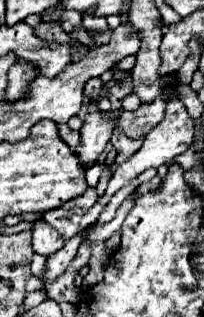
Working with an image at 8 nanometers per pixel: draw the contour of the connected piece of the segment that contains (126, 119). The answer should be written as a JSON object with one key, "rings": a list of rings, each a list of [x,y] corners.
{"rings":[[[156,97],[152,103],[142,105],[138,111],[124,111],[122,109],[120,129],[130,139],[140,139],[164,119],[164,111],[166,111],[166,101],[162,101],[162,97]]]}

